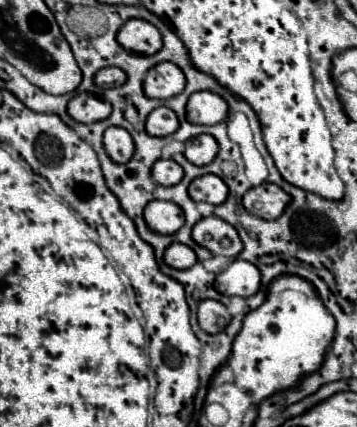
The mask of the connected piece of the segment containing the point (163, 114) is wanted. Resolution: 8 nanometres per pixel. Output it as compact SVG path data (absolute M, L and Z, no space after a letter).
M158 107L146 119L146 133L152 137L166 137L178 129L178 119L172 109Z

